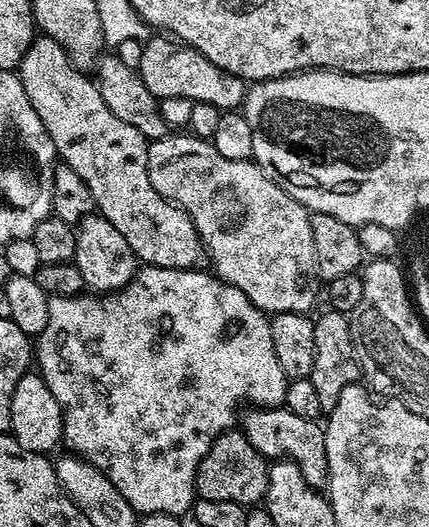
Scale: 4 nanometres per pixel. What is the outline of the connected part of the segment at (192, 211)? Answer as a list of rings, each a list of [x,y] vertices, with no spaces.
[[[169,134],[149,143],[148,177],[150,178],[150,186],[154,186],[154,190],[158,190],[158,194],[162,194],[164,200],[169,200],[172,204],[178,205],[194,222],[196,232],[204,244],[207,259],[209,261],[212,259],[210,268],[216,279],[223,280],[225,284],[242,290],[242,294],[246,294],[250,298],[250,302],[254,302],[254,306],[258,306],[266,314],[275,314],[277,312],[302,312],[308,314],[313,311],[311,308],[316,304],[316,295],[319,292],[321,295],[322,292],[322,281],[316,275],[314,234],[310,234],[310,213],[297,200],[290,198],[290,194],[286,194],[286,190],[282,190],[277,186],[255,162],[252,160],[222,158],[222,154],[218,154],[218,150],[214,145],[209,141],[201,140],[198,136],[191,134]]]

